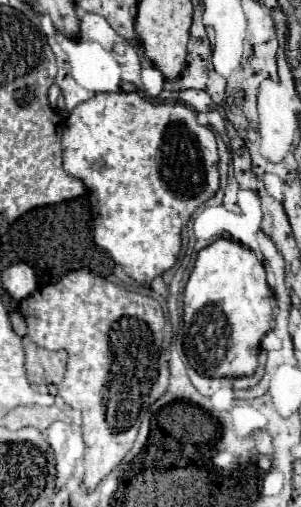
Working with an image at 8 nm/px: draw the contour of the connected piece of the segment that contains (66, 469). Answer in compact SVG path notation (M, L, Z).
M55 421L47 431L47 441L57 457L57 487L73 473L75 461L83 455L83 433L79 427Z

